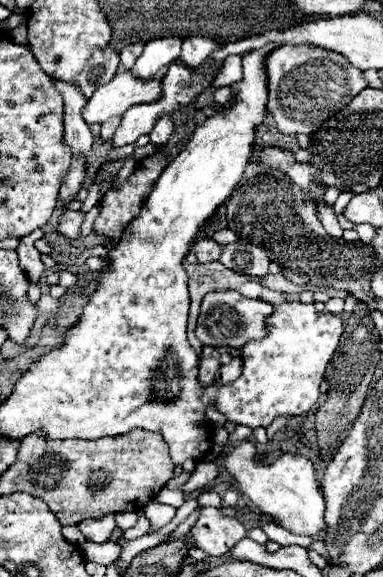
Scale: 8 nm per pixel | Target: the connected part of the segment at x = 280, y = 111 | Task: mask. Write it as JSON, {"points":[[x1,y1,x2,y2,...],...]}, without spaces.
{"points":[[281,46,267,56,267,74,269,74,269,104,267,110,275,118,283,134,311,134,335,112,343,110,349,100,353,100,367,80,363,72,349,64,349,60,325,48,305,46]]}

